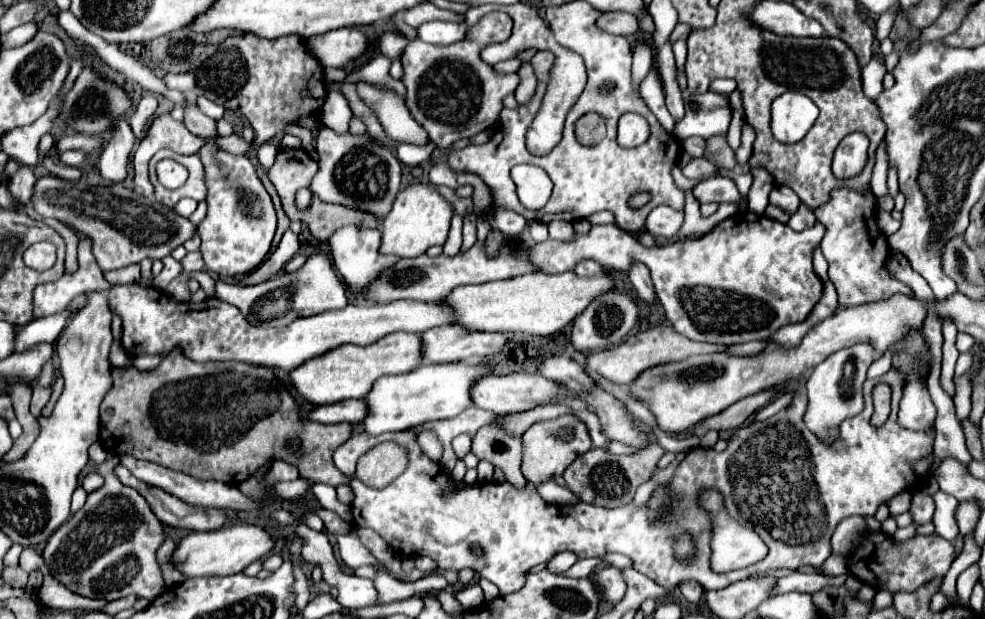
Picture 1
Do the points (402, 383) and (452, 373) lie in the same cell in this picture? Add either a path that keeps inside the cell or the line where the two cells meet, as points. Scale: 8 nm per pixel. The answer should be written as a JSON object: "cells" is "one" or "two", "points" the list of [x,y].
{"cells":"one","points":[[427,381]]}

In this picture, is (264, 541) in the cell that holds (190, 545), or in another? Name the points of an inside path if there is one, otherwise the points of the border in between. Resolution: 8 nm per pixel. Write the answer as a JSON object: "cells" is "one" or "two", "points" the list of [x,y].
{"cells":"one","points":[[224,552]]}

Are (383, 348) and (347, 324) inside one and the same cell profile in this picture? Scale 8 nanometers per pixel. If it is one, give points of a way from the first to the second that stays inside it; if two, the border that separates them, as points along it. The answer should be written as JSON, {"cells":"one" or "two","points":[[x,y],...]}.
{"cells":"two","points":[[307,361],[345,344],[357,346],[373,344],[379,338],[384,338],[387,334],[392,334],[393,332],[403,331],[420,334]]}

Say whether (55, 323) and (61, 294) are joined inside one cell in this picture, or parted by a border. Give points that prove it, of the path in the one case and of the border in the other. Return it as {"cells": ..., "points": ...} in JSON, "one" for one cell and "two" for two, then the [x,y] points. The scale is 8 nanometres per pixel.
{"cells":"two","points":[[34,319],[43,319],[47,316],[63,313],[71,305],[71,302],[73,302],[73,300],[77,298],[77,296],[86,293]]}

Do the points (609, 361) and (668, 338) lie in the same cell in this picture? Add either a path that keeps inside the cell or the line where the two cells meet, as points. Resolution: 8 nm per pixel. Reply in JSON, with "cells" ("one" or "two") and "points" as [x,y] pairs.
{"cells":"one","points":[[647,348]]}

